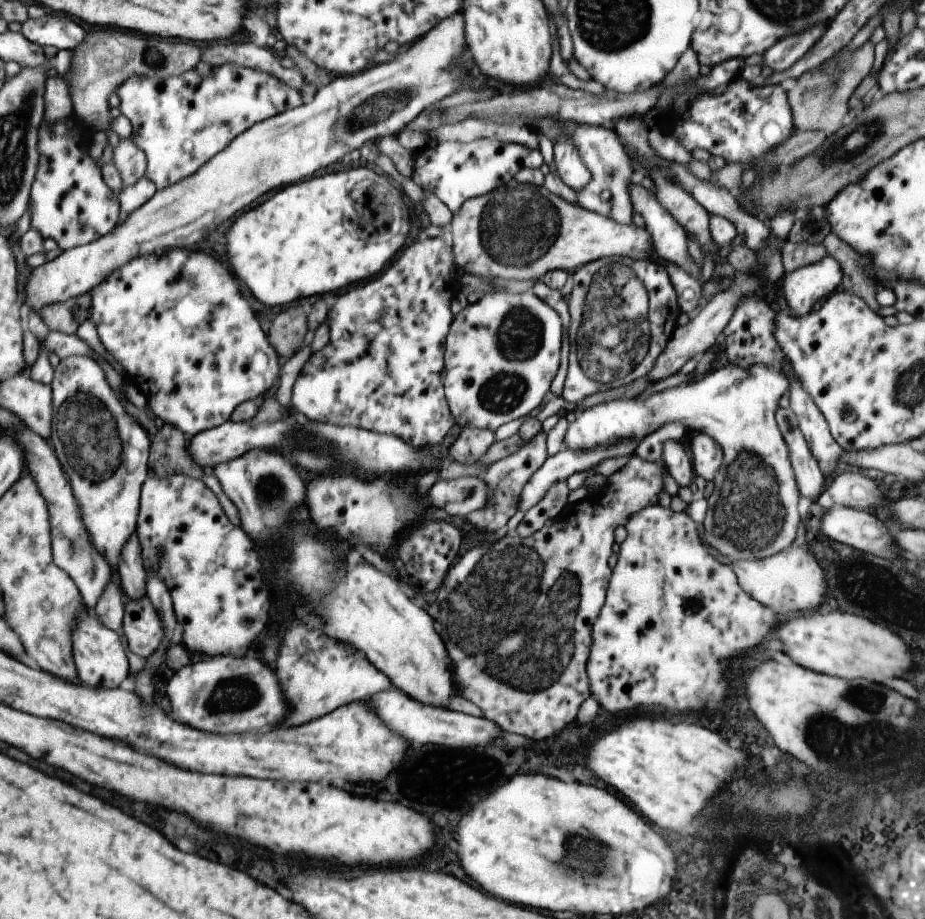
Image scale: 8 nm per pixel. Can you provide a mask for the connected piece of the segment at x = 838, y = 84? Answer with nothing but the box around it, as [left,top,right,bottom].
[786,39,873,136]

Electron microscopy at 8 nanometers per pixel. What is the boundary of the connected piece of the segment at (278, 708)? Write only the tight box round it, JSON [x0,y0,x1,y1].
[165,654,287,734]

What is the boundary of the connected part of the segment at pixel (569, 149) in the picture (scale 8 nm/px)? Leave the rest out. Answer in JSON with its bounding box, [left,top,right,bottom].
[552,136,591,192]

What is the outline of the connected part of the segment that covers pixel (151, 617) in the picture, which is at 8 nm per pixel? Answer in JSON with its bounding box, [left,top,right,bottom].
[121,595,163,659]

